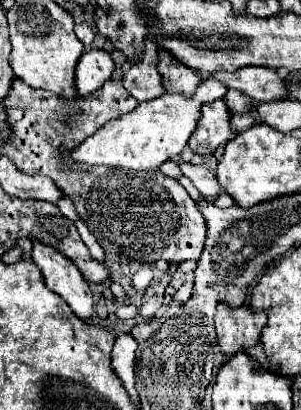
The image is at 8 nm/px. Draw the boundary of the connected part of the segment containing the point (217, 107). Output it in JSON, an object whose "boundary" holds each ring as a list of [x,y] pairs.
{"boundary":[[[223,99],[205,103],[201,107],[201,117],[191,133],[189,147],[199,155],[211,155],[217,147],[225,145],[235,137],[235,131],[229,127],[229,111]]]}

